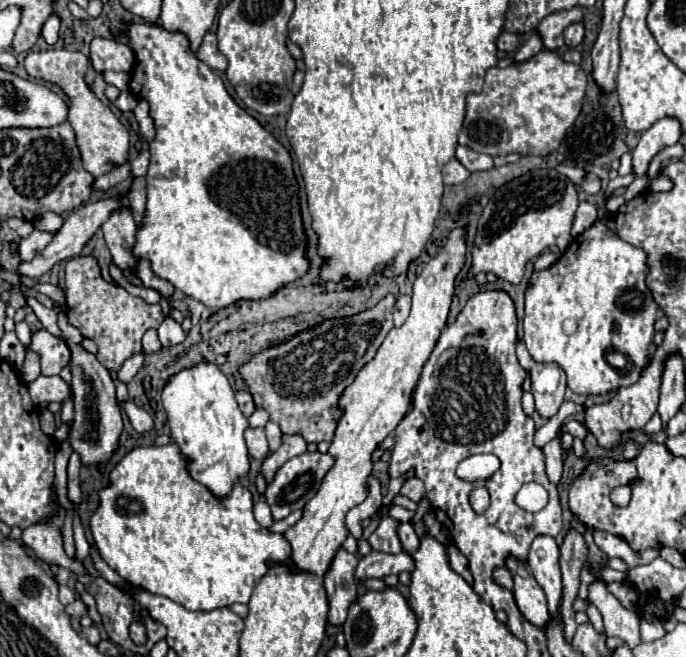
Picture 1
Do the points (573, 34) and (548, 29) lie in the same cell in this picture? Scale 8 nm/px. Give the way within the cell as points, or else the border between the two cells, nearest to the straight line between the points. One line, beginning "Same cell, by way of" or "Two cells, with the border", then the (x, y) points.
Two cells, with the border (564, 45), (563, 32), (565, 31), (565, 28), (567, 28), (567, 26), (570, 26), (571, 24), (574, 24), (575, 22), (582, 21)

